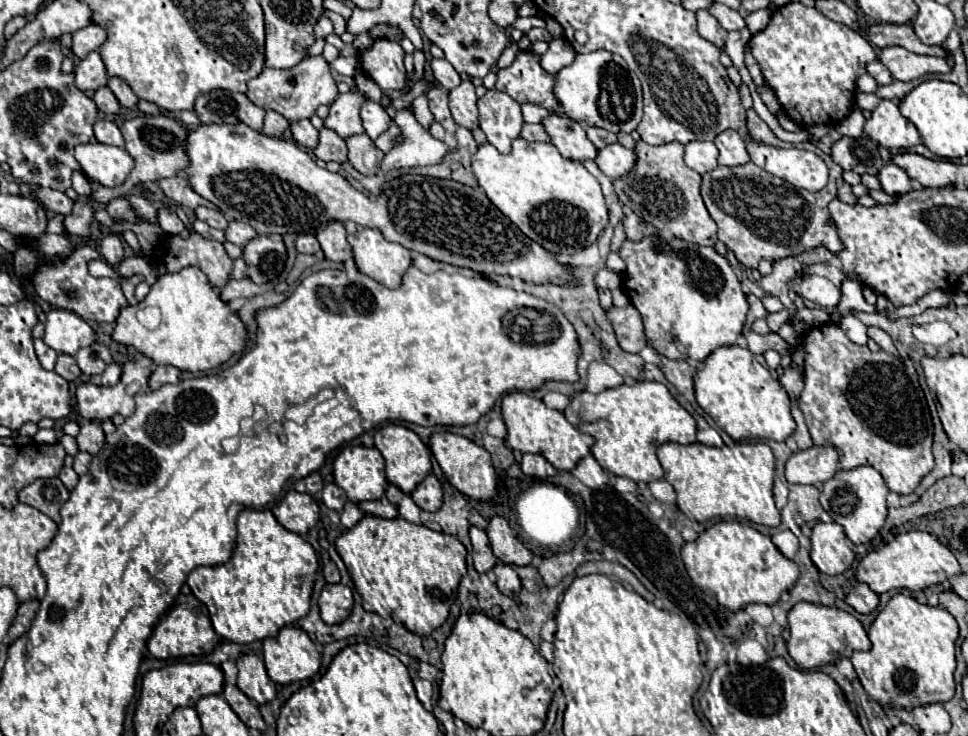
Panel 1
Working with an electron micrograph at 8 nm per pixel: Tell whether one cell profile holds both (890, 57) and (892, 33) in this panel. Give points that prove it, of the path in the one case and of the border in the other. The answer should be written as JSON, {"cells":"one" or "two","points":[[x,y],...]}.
{"cells":"two","points":[[878,50],[887,47],[902,47],[906,48],[906,50],[909,50],[910,52],[915,52],[916,54],[932,55],[945,58]]}

